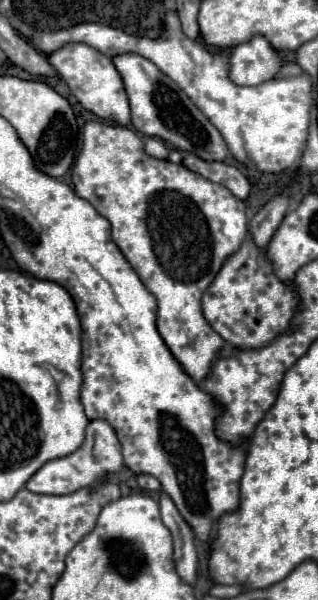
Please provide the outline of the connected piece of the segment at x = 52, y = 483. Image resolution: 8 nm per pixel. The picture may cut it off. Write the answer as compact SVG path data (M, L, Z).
M92 419L86 427L84 443L74 453L44 463L30 477L30 481L26 483L26 489L32 493L46 493L46 495L68 495L68 493L74 493L82 487L92 485L104 473L120 471L122 465L124 465L124 461L122 461L122 451L120 451L120 441L116 437L116 431L108 425L108 421Z

